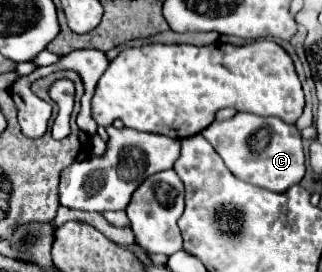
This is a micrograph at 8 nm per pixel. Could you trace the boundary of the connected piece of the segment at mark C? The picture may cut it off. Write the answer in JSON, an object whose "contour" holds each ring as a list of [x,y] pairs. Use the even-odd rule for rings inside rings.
{"contour":[[[239,111],[229,121],[211,123],[201,131],[201,135],[213,145],[213,149],[225,161],[227,169],[251,185],[269,189],[273,193],[283,193],[297,185],[305,175],[301,135],[295,125],[289,125],[279,117],[261,117],[255,113]]]}

